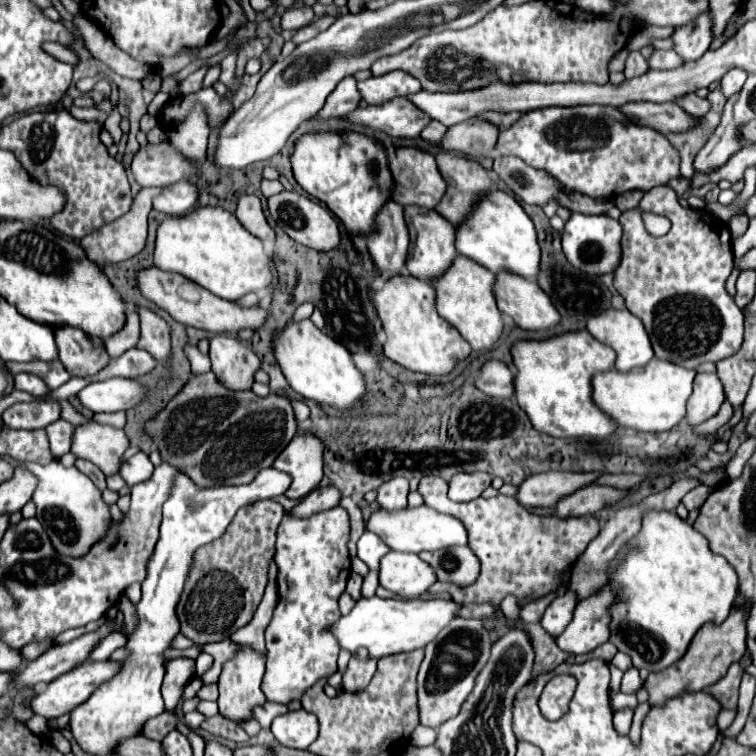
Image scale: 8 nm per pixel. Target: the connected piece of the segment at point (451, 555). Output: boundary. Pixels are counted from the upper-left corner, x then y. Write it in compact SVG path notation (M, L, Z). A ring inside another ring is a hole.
M467 546L443 548L437 552L421 552L419 556L435 570L439 582L469 586L479 576L479 560Z

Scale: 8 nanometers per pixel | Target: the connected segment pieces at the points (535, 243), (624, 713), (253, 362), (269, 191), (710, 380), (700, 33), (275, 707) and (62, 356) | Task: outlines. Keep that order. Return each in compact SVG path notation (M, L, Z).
M497 190L487 194L485 200L477 204L471 214L473 216L463 226L457 228L457 240L455 240L457 252L483 264L493 274L507 270L527 280L537 280L541 248L535 226L527 216L527 212L523 210L523 206L511 194Z
M623 708L623 710L617 710L615 716L613 716L613 724L615 724L615 730L619 734L627 734L629 728L631 728L631 720L633 720L633 710L631 708Z
M227 334L211 338L209 358L217 378L231 390L249 390L253 374L261 364L257 354L245 342Z
M261 180L261 192L265 198L273 196L273 194L279 194L283 190L281 182L279 180Z
M705 372L695 376L693 394L687 402L687 422L697 426L715 416L725 400L725 392L717 372Z
M709 12L701 14L693 24L685 28L677 28L671 36L673 50L683 58L683 62L699 60L711 44L711 20Z
M265 702L263 706L253 708L253 718L261 724L261 728L269 728L273 718L279 714L285 714L287 706L285 704L275 704L275 702Z
M57 328L55 340L59 346L59 360L71 376L95 376L109 362L105 346L95 344L85 332L79 332L79 328Z

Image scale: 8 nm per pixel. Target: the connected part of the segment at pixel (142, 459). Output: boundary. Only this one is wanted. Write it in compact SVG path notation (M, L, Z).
M137 452L135 456L131 456L129 460L125 460L119 468L121 478L125 480L125 484L131 488L147 478L151 478L153 474L153 462L149 460L149 456L145 452Z

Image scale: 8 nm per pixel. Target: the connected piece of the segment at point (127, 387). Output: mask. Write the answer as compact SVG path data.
M109 378L103 382L93 382L77 394L79 404L91 412L129 410L141 398L143 388L135 380L127 378Z

